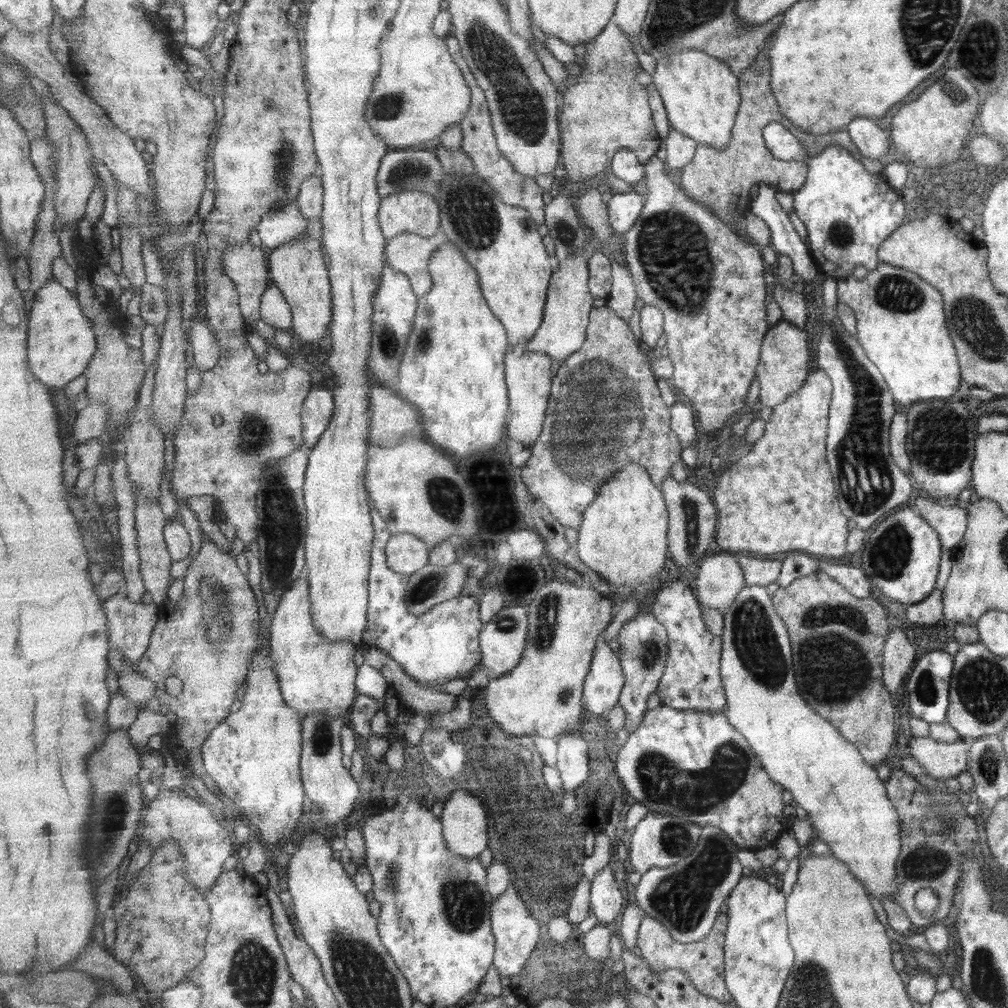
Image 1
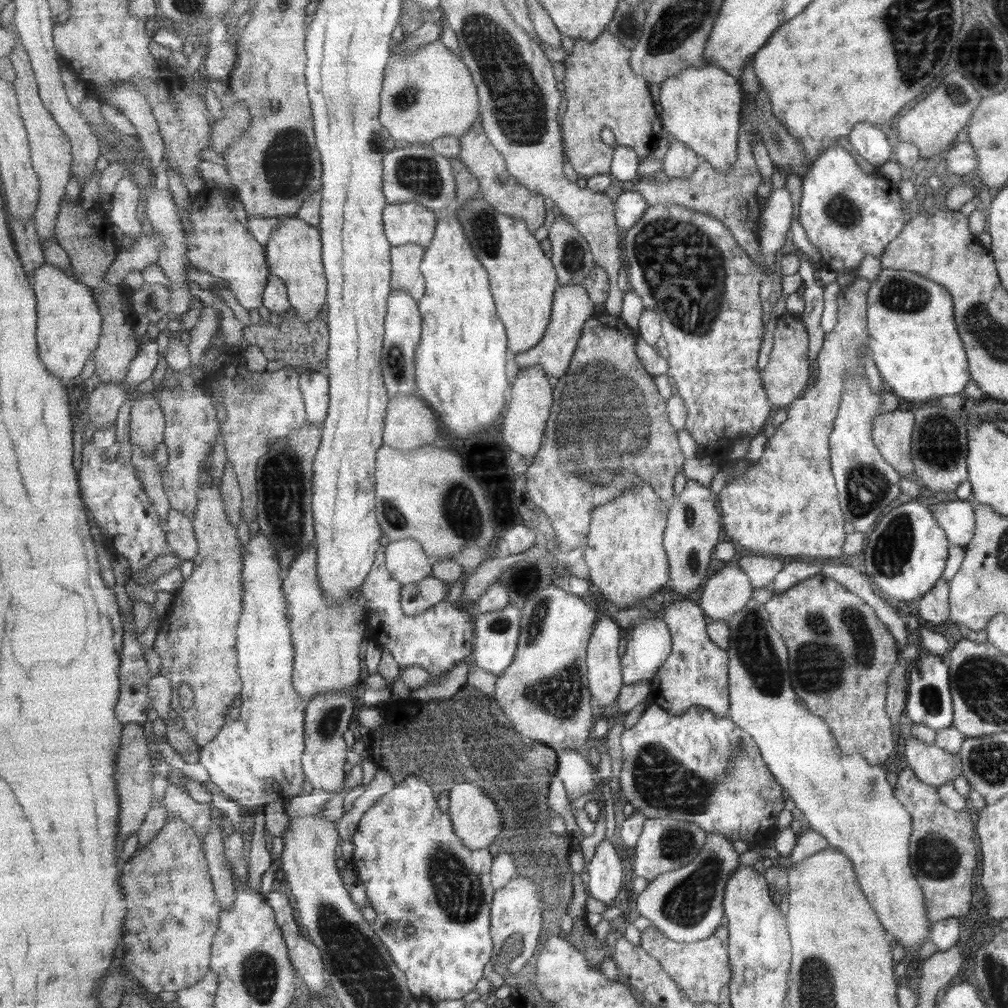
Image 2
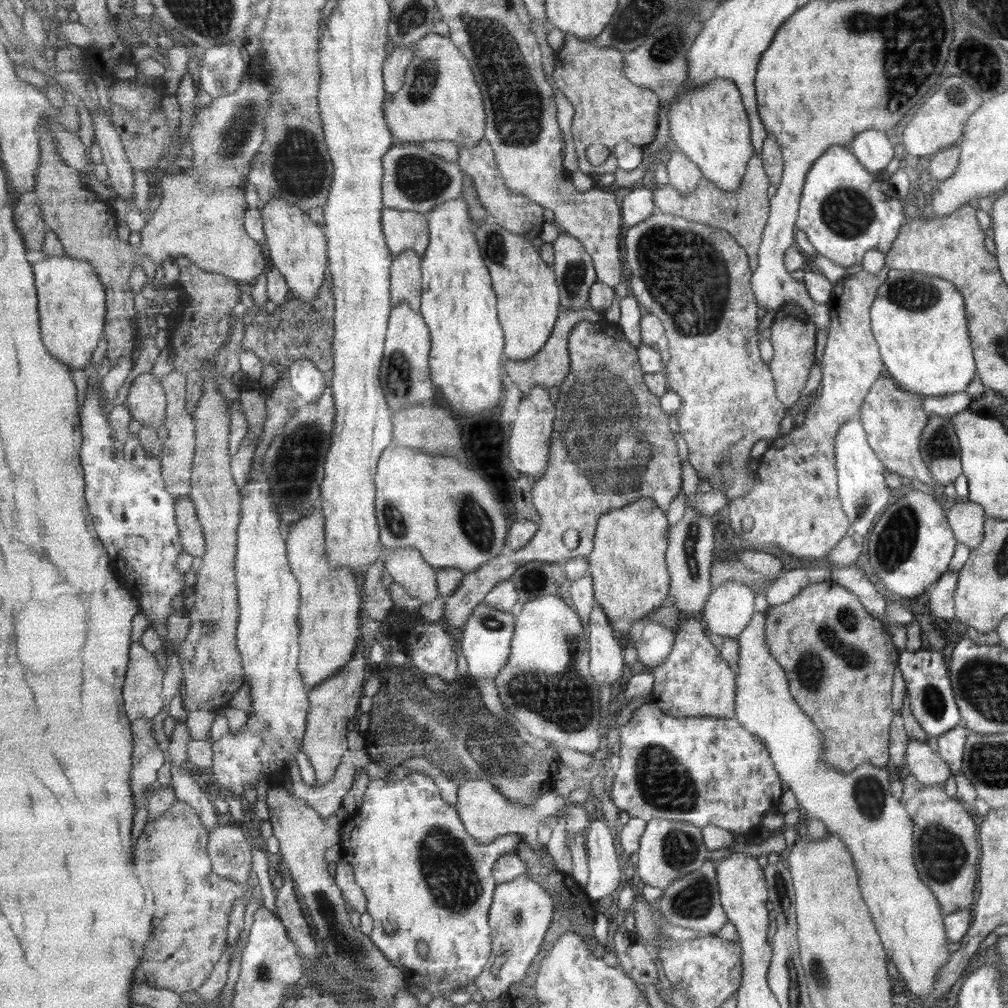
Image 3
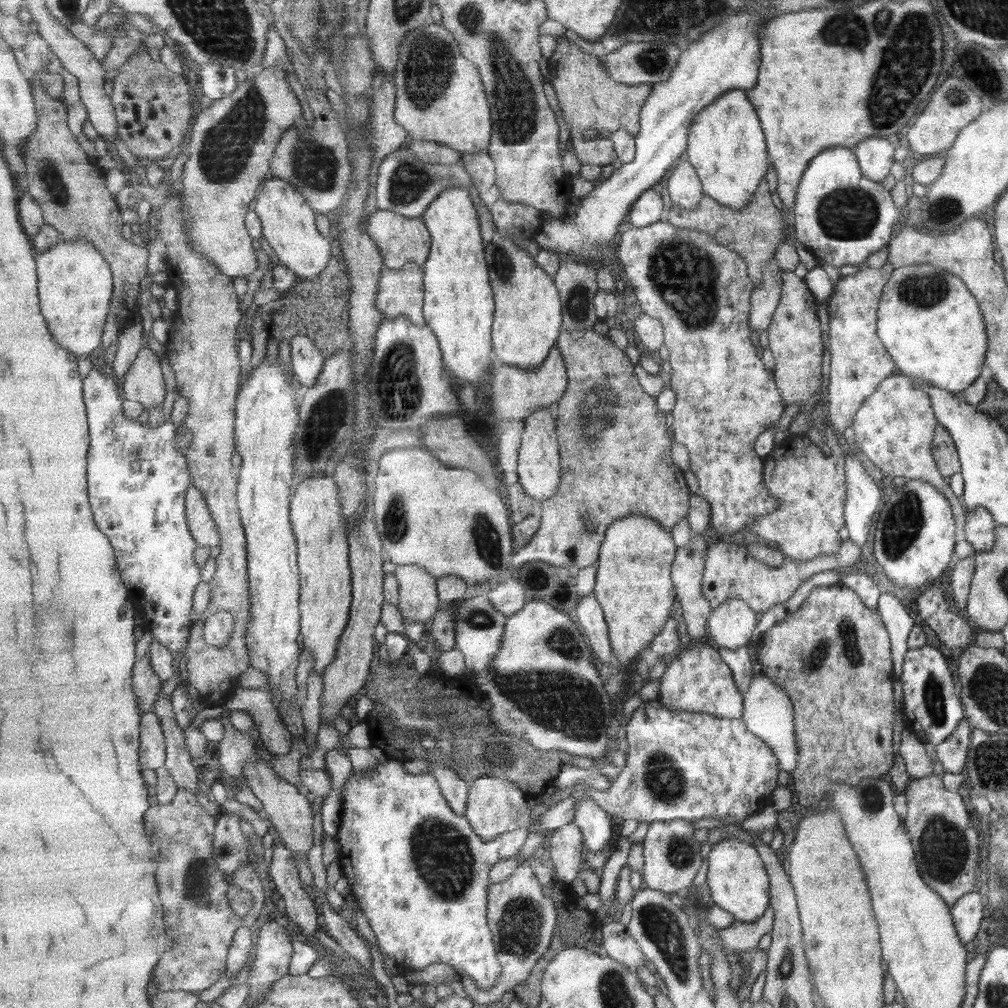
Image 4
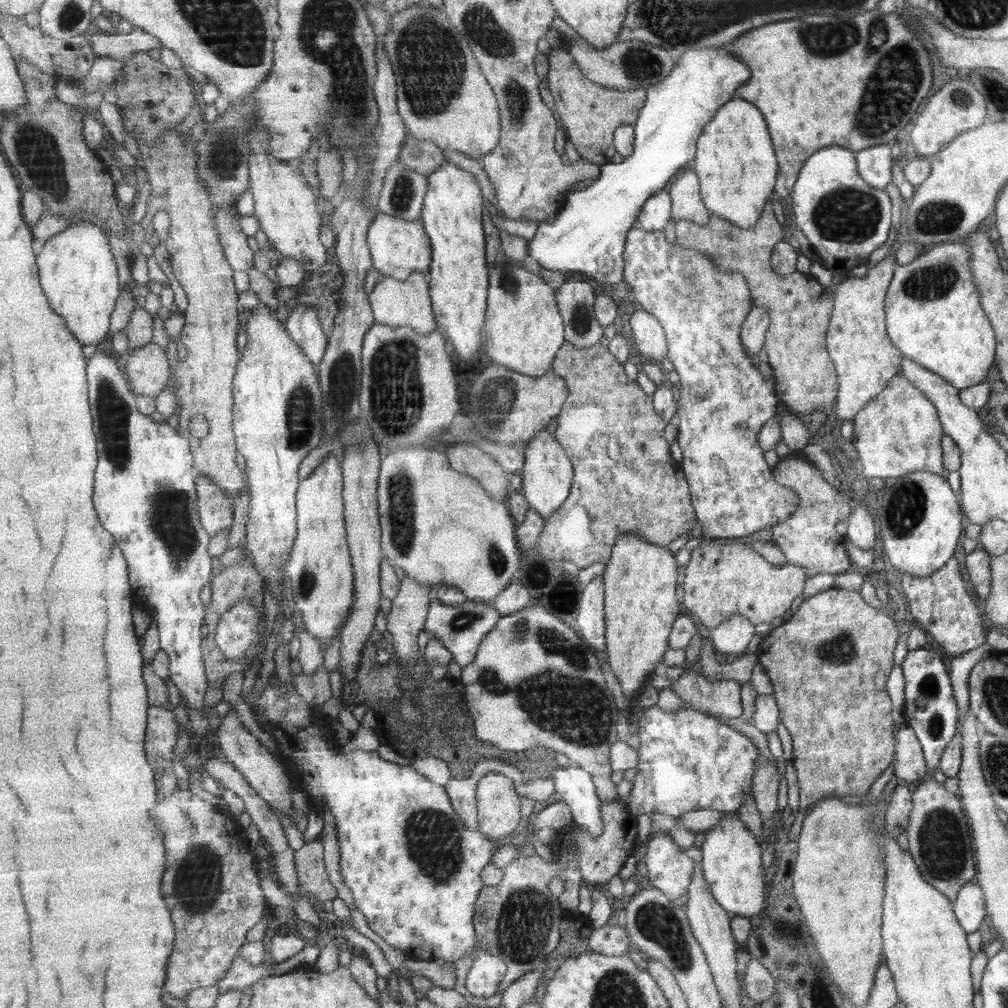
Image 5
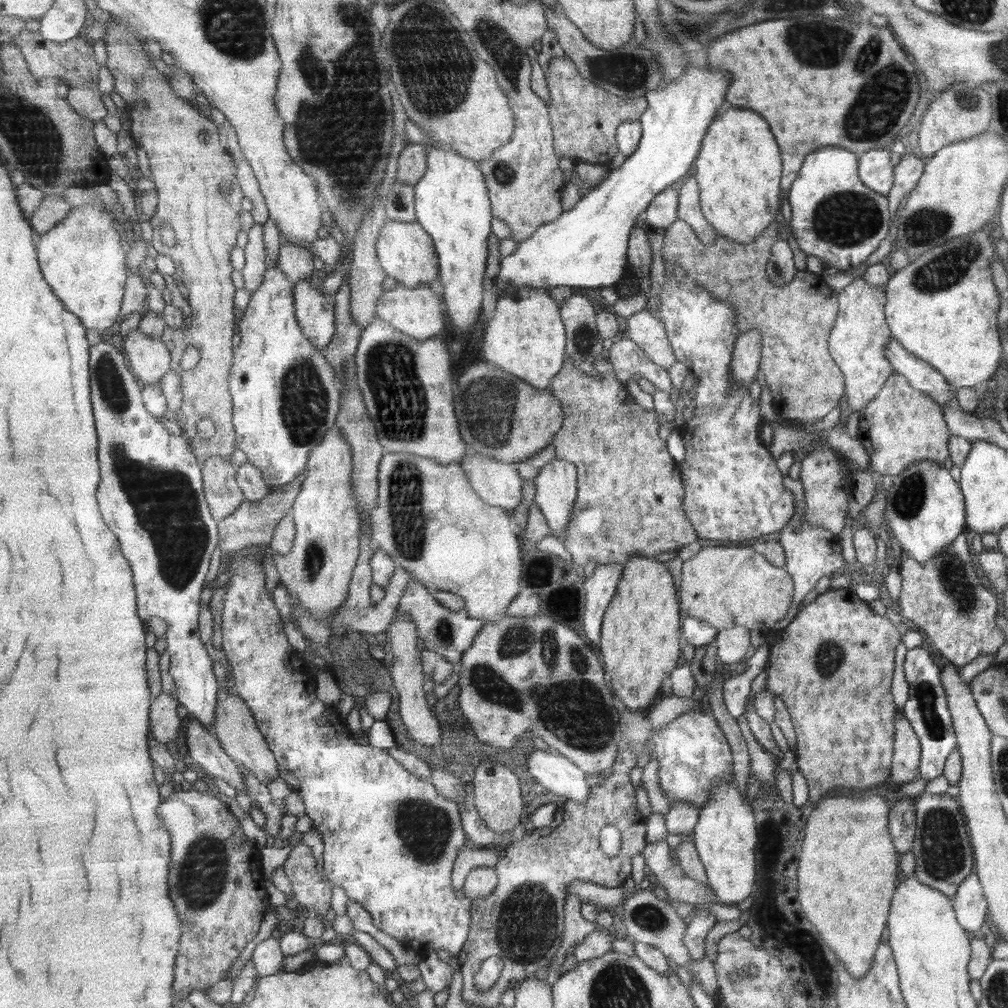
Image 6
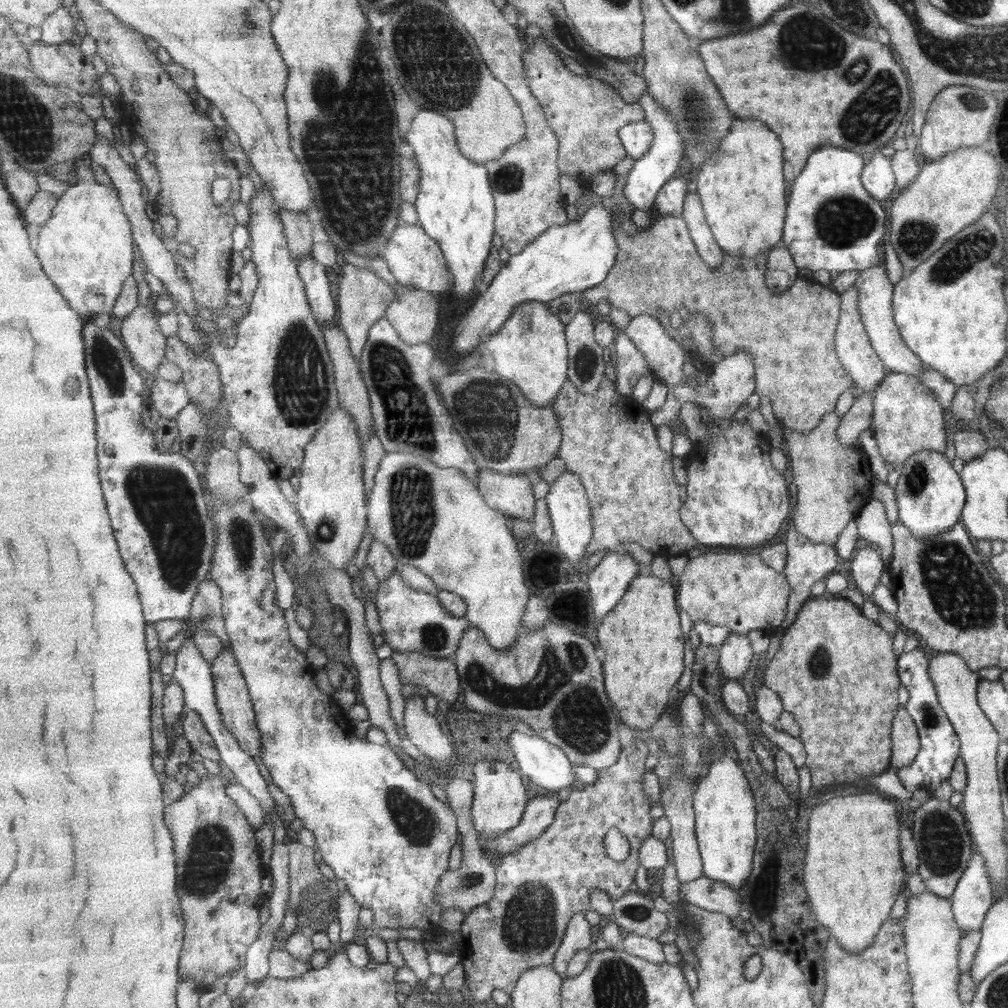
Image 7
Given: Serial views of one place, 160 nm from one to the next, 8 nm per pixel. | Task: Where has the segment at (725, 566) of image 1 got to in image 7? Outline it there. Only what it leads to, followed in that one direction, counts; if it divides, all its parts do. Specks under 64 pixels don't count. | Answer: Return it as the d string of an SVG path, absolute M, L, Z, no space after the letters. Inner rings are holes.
M730 632L717 646L719 652L718 668L724 680L741 680L751 663L752 647L747 635Z

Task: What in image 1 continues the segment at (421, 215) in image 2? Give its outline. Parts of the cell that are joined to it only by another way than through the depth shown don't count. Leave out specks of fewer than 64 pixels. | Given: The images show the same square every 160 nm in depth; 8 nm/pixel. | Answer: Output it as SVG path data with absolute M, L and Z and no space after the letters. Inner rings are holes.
M421 191L389 194L381 200L380 225L388 240L404 233L434 238L441 235L440 203Z

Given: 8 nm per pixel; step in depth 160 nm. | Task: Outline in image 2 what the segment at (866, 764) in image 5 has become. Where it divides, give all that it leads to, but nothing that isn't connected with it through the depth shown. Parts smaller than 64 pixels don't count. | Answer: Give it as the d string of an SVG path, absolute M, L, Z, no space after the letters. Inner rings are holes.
M821 574L806 578L794 584L781 594L773 594L769 601L764 604L764 609L768 614L770 625L773 627L773 630L776 630L780 634L785 649L787 649L787 656L789 656L789 679L793 692L803 700L805 708L807 708L811 714L817 714L817 716L829 726L829 730L831 730L831 734L833 734L840 753L860 754L870 765L893 764L896 732L892 730L893 727L885 715L884 702L885 690L887 689L887 677L889 677L889 673L891 673L891 669L893 669L893 665L895 665L895 659L897 659L899 650L895 646L894 638L889 634L885 625L877 620L873 609L868 604L865 604L856 594L851 594L840 584L837 584L837 582L830 578L821 576ZM819 646L825 648L825 650L831 650L831 652L819 652L819 650L817 650Z

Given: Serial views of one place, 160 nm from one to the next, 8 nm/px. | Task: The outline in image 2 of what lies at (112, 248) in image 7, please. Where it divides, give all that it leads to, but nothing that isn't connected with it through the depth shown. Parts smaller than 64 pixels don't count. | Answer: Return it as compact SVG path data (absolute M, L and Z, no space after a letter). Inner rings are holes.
M47 262L34 272L32 279L32 287L38 300L37 342L41 360L63 382L69 378L77 378L100 345L104 326L104 318L93 296L93 289L79 282L74 275Z

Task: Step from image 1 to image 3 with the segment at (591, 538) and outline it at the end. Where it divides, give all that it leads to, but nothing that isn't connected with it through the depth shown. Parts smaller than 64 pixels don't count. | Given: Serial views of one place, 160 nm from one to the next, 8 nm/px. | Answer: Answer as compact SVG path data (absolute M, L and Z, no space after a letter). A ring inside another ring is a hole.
M649 497L637 499L631 504L617 510L611 510L601 516L596 530L596 545L588 557L590 572L594 578L594 595L605 614L608 614L616 637L627 638L631 626L637 620L646 621L649 612L671 601L670 586L672 585L666 552L669 546L670 525L667 513Z

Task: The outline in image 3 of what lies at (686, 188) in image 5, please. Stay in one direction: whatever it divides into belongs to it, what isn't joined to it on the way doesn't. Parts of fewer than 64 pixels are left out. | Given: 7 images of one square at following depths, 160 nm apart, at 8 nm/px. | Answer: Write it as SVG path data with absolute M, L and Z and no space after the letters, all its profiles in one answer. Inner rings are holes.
M677 149L670 153L668 162L665 165L670 179L669 184L677 188L677 191L687 195L696 190L703 172L687 154Z

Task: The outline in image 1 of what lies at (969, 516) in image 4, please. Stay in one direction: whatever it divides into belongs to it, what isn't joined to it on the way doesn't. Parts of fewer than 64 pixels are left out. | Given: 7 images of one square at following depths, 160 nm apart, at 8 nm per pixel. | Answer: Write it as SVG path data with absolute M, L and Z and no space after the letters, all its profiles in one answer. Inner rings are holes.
M915 498L911 508L937 533L941 548L953 550L963 538L966 510L957 505L941 506L935 500Z

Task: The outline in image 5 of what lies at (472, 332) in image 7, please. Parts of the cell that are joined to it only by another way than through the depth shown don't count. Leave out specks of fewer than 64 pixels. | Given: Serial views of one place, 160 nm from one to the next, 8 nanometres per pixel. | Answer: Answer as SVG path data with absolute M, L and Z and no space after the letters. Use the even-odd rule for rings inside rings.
M704 48L688 50L676 63L669 77L659 84L648 88L645 106L635 124L636 142L631 156L622 163L609 163L602 167L602 174L591 184L580 191L568 195L568 201L555 217L539 223L536 235L529 241L529 251L540 267L559 270L569 276L579 276L595 284L619 284L624 280L625 244L633 222L640 218L645 203L656 193L663 191L679 172L693 160L696 154L696 140L703 132L704 125L712 120L712 116L729 99L735 96L739 84L749 78L748 67L736 58L729 50Z

